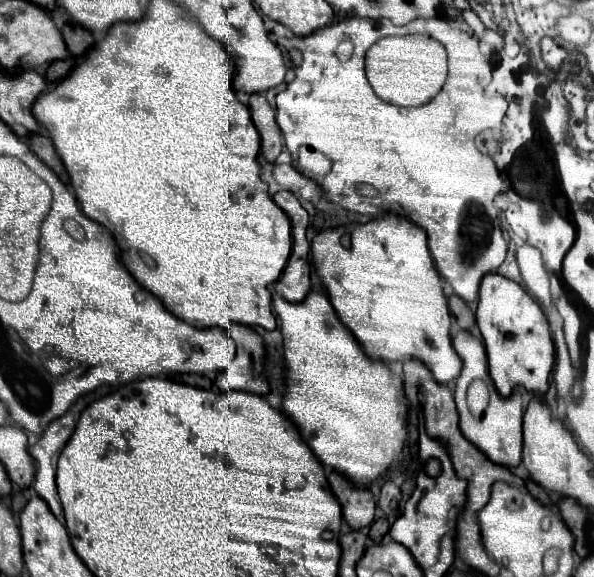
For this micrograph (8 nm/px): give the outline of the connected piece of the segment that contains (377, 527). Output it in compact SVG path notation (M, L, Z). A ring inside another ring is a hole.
M381 516L379 520L375 520L375 522L371 524L371 530L369 530L369 538L371 538L375 544L379 544L387 532L389 532L389 524L387 524L387 518L385 518L385 516Z

